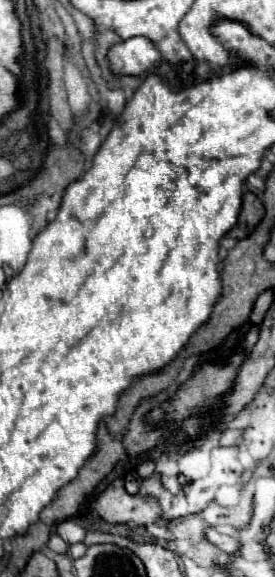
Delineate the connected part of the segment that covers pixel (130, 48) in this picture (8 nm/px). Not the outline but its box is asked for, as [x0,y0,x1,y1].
[109,38,161,74]

